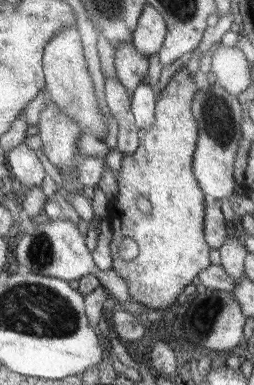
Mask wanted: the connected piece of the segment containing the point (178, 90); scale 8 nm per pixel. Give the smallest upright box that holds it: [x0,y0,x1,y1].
[108,66,209,310]

